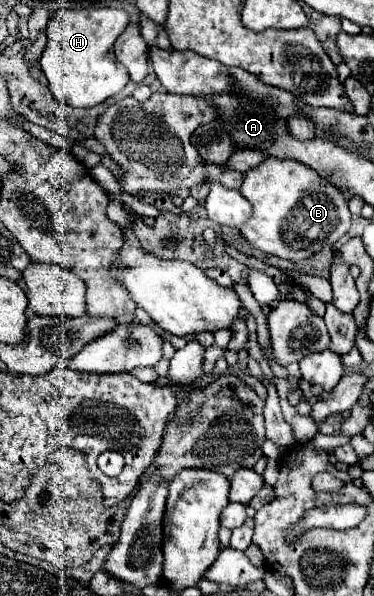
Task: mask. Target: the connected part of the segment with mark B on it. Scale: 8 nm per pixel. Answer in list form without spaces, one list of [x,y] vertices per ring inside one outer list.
[[[266,158],[244,172],[240,188],[252,204],[252,216],[240,226],[240,234],[250,246],[286,260],[306,260],[324,246],[336,246],[350,230],[352,216],[346,198],[326,178],[294,160]]]

